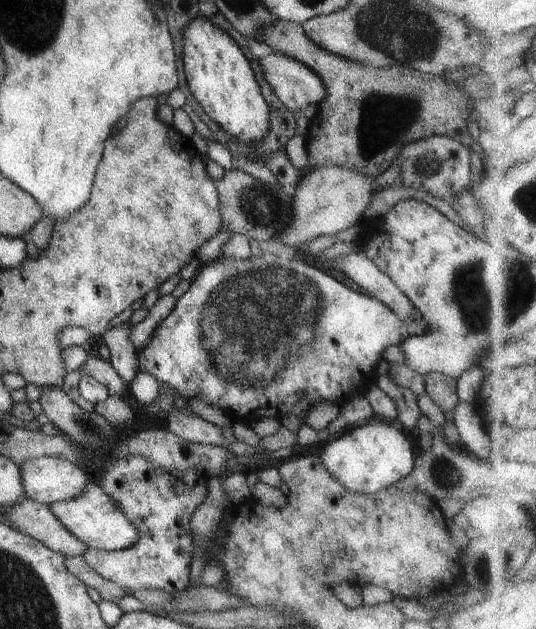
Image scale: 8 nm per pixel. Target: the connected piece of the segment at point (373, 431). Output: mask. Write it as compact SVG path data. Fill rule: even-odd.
M370 420L364 425L353 428L330 440L319 456L329 475L337 480L346 490L358 494L372 494L380 489L391 487L398 480L406 478L413 467L414 456L410 442L403 430L396 430L387 421Z

